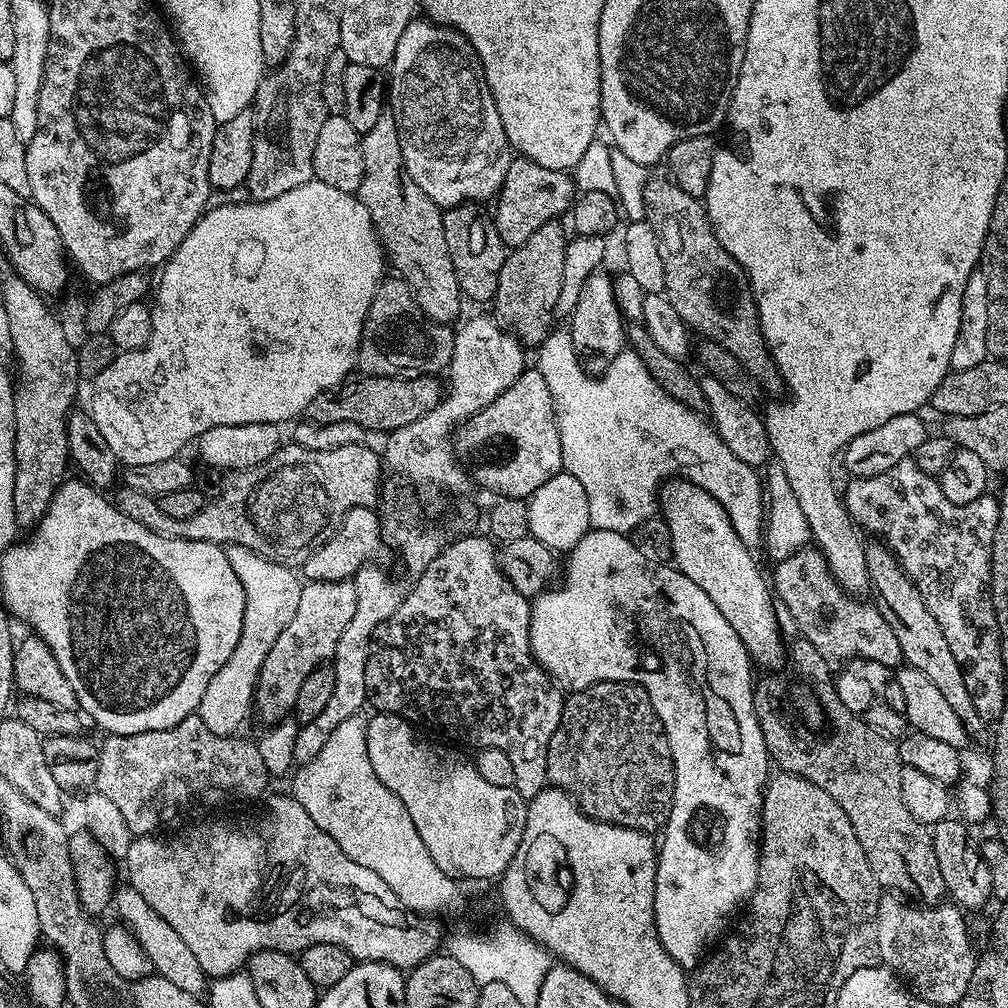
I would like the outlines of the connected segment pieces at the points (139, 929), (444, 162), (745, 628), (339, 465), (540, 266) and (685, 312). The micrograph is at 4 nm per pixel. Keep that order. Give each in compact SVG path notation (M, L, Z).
M123 885L124 888L119 887L113 897L114 909L116 908L119 916L117 916L132 932L135 934L135 937L138 938L140 945L144 950L145 959L155 968L155 973L159 976L169 979L174 986L177 986L178 989L183 990L186 994L191 996L203 997L208 988L208 977L205 972L202 970L202 966L198 963L198 958L191 953L190 946L186 946L186 942L183 941L174 929L170 927L170 924L166 922L160 914L155 913L149 905L147 905L146 900L142 898L140 894L133 888L131 885Z
M414 18L406 30L402 30L402 38L398 38L398 50L394 54L390 65L390 75L386 80L386 100L390 105L392 116L398 126L398 138L402 142L402 158L410 178L422 186L424 193L431 198L442 210L447 210L467 204L469 202L491 201L499 193L506 178L506 170L510 170L510 162L514 158L514 149L506 138L506 130L502 130L502 118L498 118L498 106L494 102L492 92L488 89L488 83L484 77L484 68L480 64L476 53L473 52L470 42L461 32L455 32L453 28L447 28L445 24L435 24L427 18Z
M672 478L660 485L658 489L658 512L670 528L670 538L672 539L672 558L671 563L694 586L699 586L702 591L718 606L719 612L734 626L734 634L742 640L742 646L752 657L753 665L760 664L764 670L776 670L783 660L786 660L786 640L782 637L782 629L779 618L776 616L777 605L774 603L774 592L770 587L766 576L760 573L760 568L756 565L753 553L742 542L742 538L734 530L730 518L722 505L712 497L702 486L692 484L683 478Z
M288 442L261 465L229 471L219 481L221 493L209 499L194 518L166 518L157 497L125 486L114 496L114 503L122 514L163 536L221 546L237 544L296 570L336 533L350 510L375 505L380 496L380 468L382 472L381 453L368 444L306 450Z
M551 220L546 222L546 226L538 226L538 230L522 242L522 246L511 249L505 255L504 265L498 274L495 315L499 323L511 329L516 339L525 346L540 345L554 328L552 320L562 289L566 250L570 241L568 236L564 237L562 225L560 220Z
M671 178L665 180L649 179L645 186L645 217L650 226L654 226L654 234L658 234L658 250L662 253L662 266L666 269L666 293L671 306L681 316L684 324L703 339L722 346L751 374L753 381L761 389L768 392L784 392L786 385L776 369L774 358L764 341L760 329L760 315L756 309L756 299L752 296L752 287L748 285L748 276L744 267L718 242L708 217L708 209L697 197L686 194L676 181Z

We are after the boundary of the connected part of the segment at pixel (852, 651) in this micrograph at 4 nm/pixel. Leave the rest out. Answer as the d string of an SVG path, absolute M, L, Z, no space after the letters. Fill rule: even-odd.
M818 547L800 548L784 560L779 561L775 567L776 573L770 576L770 584L779 603L790 612L795 624L795 631L803 639L810 641L814 650L818 650L818 654L822 654L824 660L835 662L835 660L860 659L861 662L878 662L890 669L895 669L903 661L902 646L898 646L898 638L894 634L894 630L890 630L890 626L886 622L886 618L882 618L879 608L875 603L868 601L867 604L864 598L857 598L853 593L847 592L828 569L826 558Z

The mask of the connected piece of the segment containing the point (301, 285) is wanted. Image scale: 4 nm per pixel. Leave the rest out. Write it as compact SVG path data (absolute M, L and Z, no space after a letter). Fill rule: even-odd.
M315 178L302 186L294 186L294 190L281 194L279 198L209 207L196 221L190 234L186 234L178 250L174 250L171 258L162 265L160 285L154 288L156 301L150 304L152 333L146 346L133 352L120 352L116 360L110 362L110 366L106 366L106 370L102 370L102 374L91 381L93 392L90 415L102 438L106 438L106 446L110 446L121 465L141 466L179 457L188 443L191 445L212 427L242 426L244 423L272 423L280 426L284 424L283 420L295 421L299 412L300 415L307 413L310 402L314 402L318 394L337 388L349 379L350 373L356 368L370 302L386 276L384 264L386 268L384 245L380 243L370 214L359 198L351 192L334 190L334 186L326 186L326 182Z

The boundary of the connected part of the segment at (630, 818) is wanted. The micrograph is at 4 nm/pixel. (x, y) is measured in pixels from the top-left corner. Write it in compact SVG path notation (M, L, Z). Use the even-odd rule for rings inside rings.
M603 680L573 691L565 699L558 730L554 730L550 738L546 770L549 785L563 790L592 820L649 834L659 833L668 823L674 802L676 771L662 722L647 690L640 684Z

